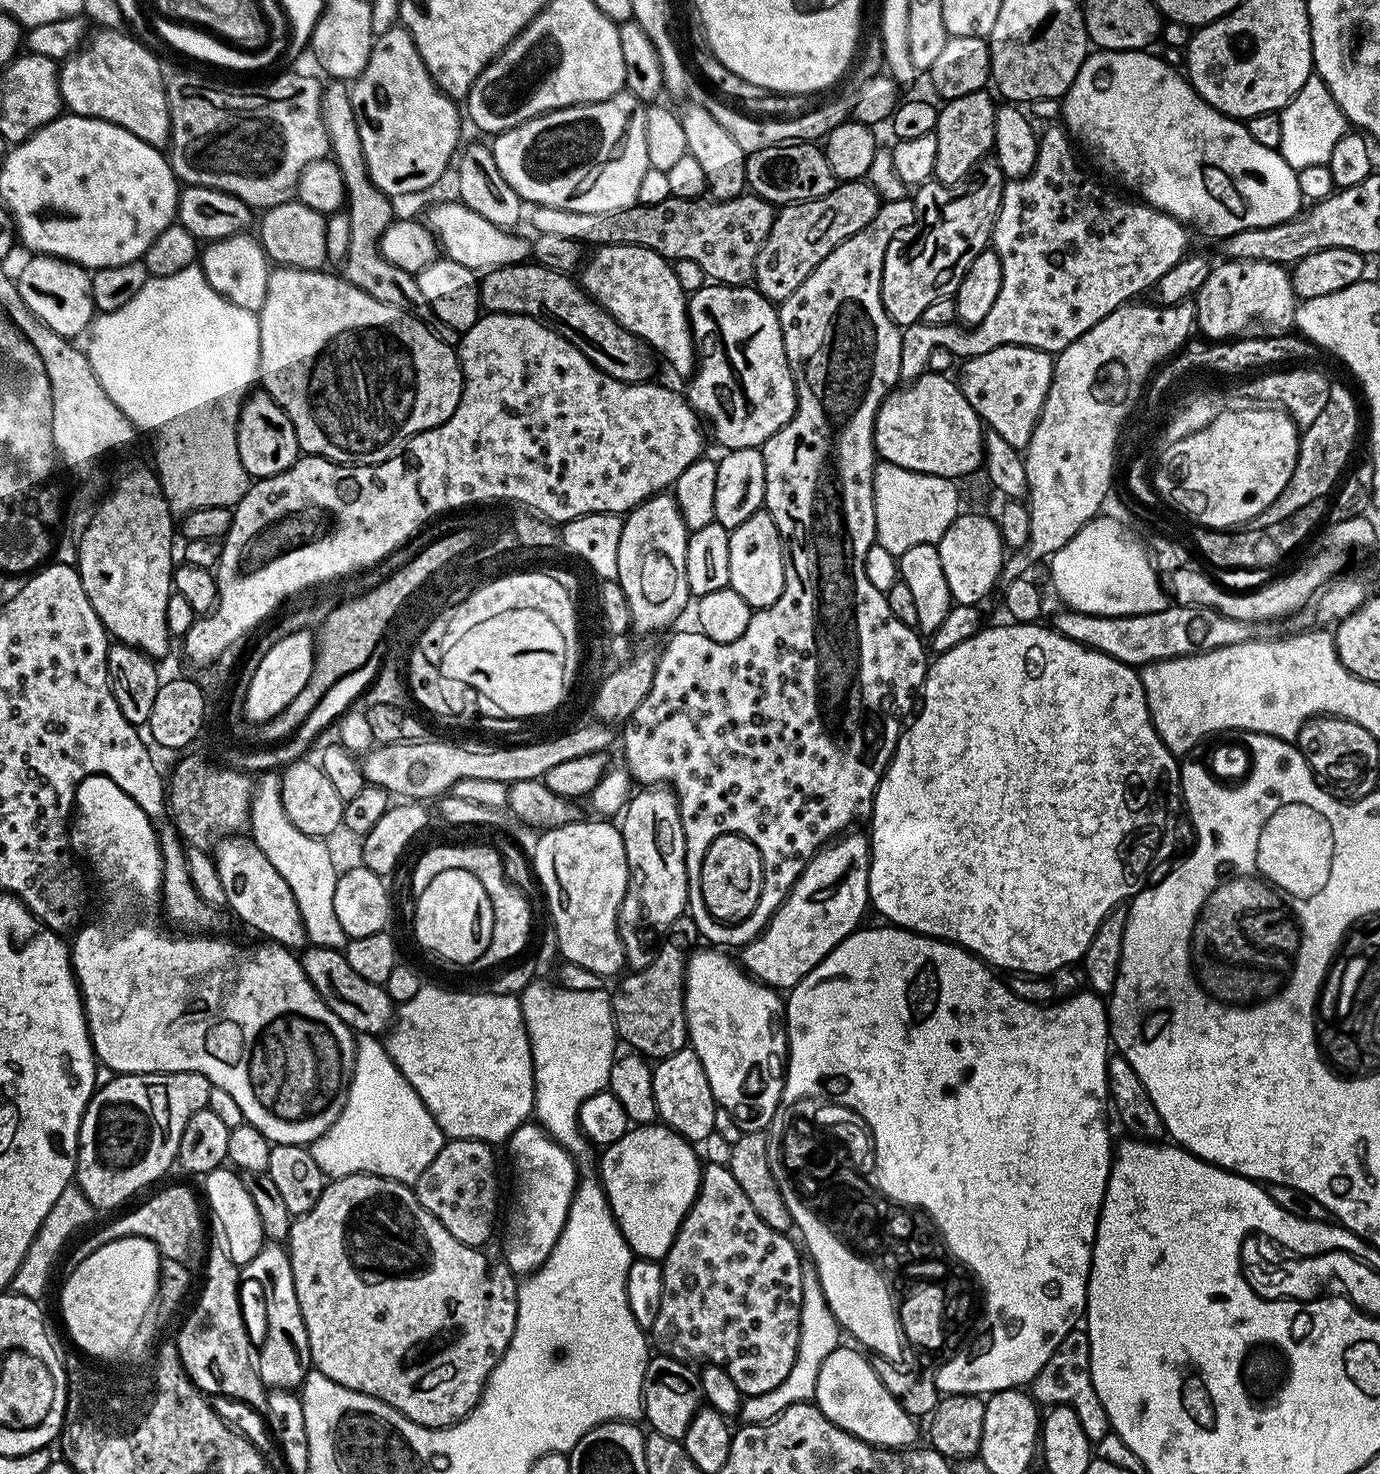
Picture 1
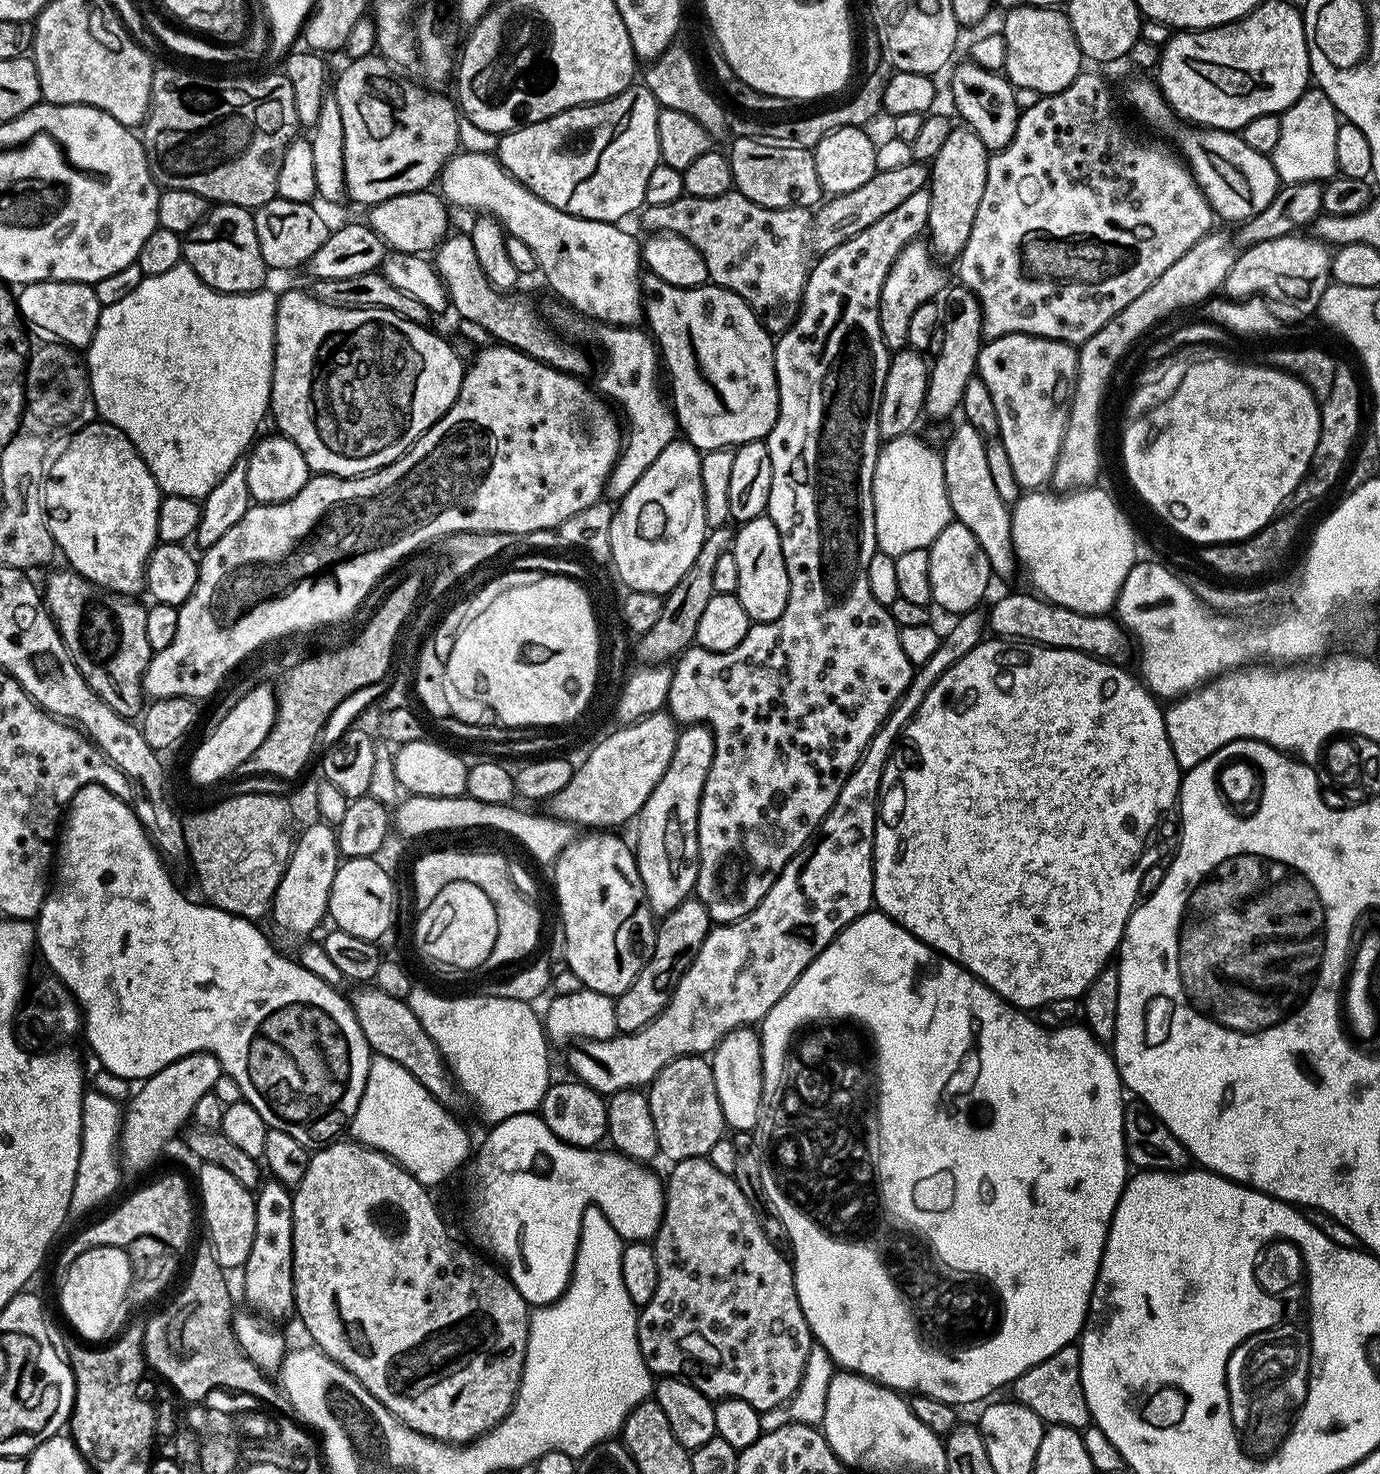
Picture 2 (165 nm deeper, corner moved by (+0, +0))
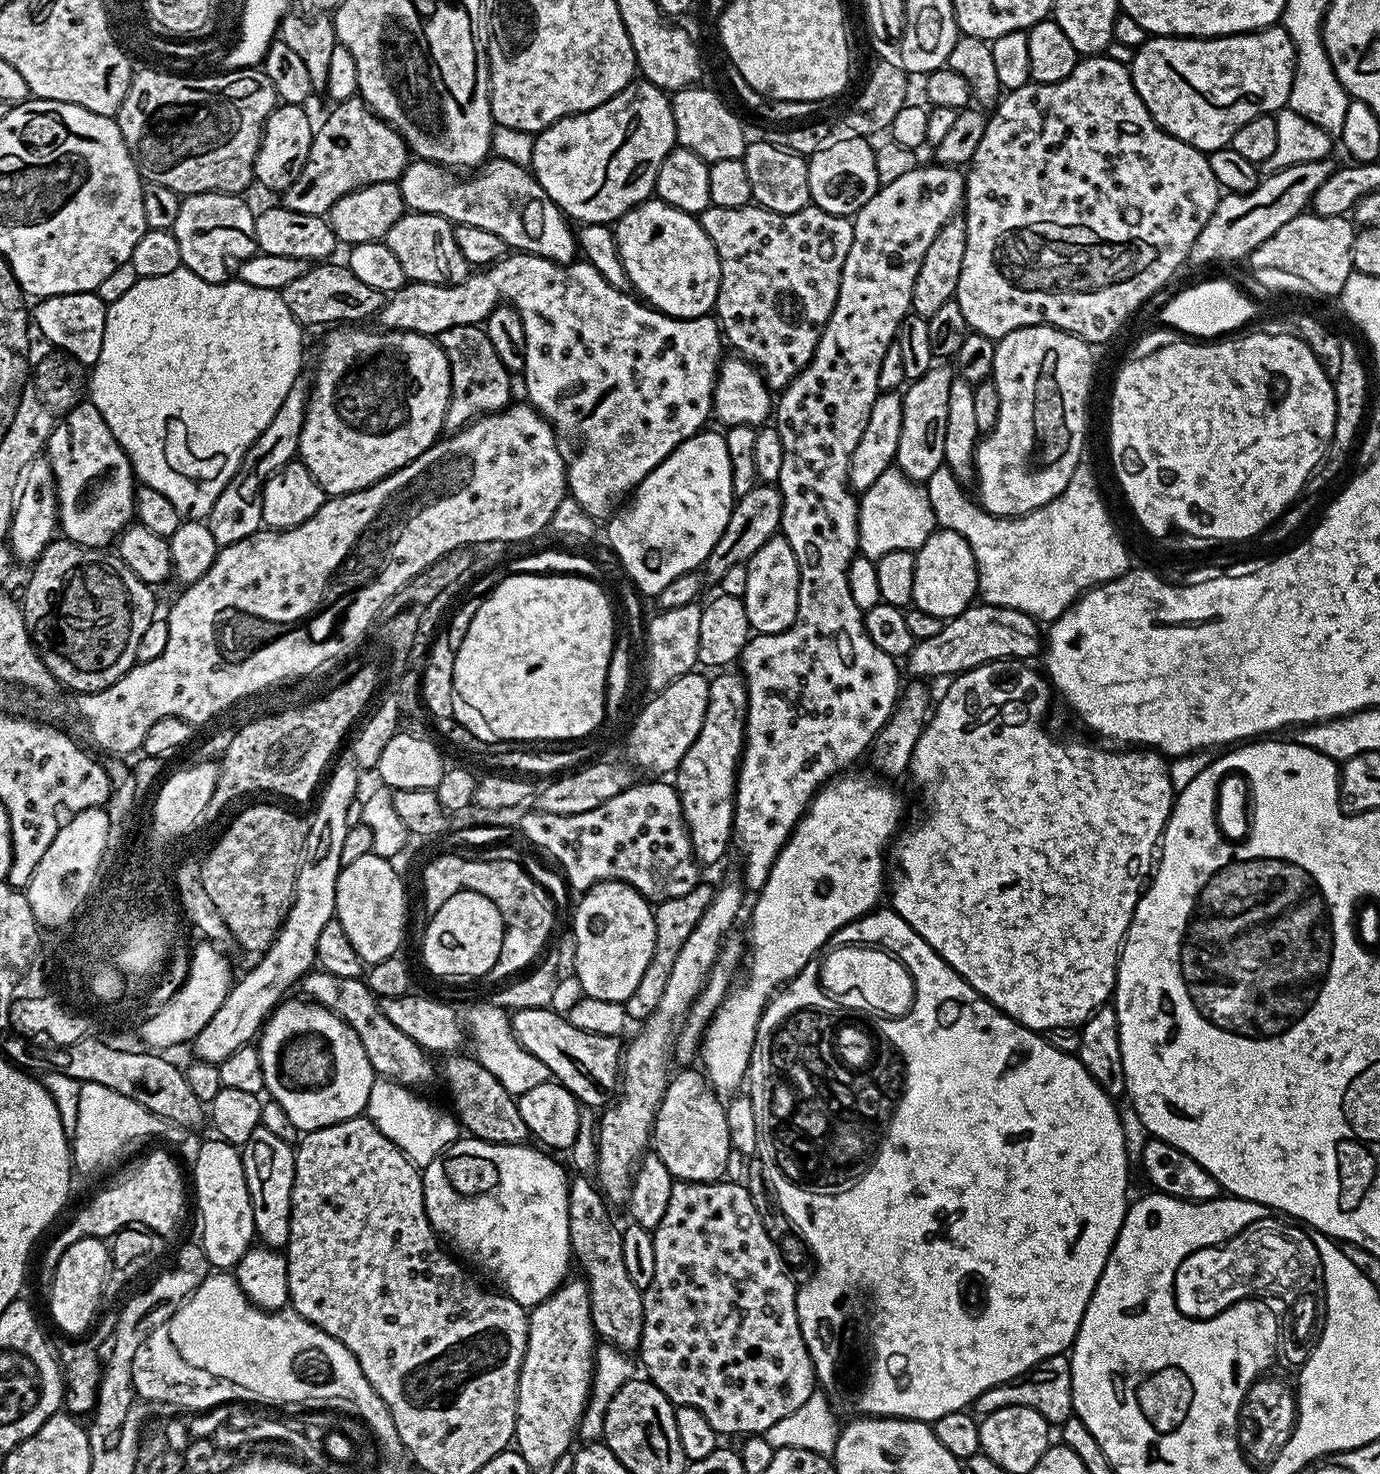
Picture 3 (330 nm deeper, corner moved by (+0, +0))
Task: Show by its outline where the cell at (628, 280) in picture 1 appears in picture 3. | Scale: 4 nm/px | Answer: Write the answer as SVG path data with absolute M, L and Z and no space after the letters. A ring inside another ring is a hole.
M499 158L489 159L480 165L463 180L463 175L449 170L443 164L431 164L429 160L413 159L398 181L400 193L404 199L405 209L426 214L438 214L442 218L451 220L453 225L469 224L478 226L482 230L491 230L498 234L502 242L506 242L509 249L518 252L529 252L547 260L555 260L558 264L570 264L578 256L578 236L570 223L569 217L560 211L560 207L552 201L536 181L536 177L525 165L515 164L509 160Z

